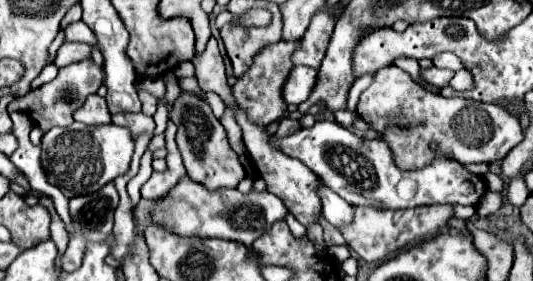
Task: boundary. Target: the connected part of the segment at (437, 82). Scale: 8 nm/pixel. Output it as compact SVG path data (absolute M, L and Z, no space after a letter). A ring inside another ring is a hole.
M424 68L424 70L420 70L420 74L422 74L422 78L428 82L428 84L432 84L432 86L436 86L436 88L444 88L444 86L448 86L448 82L450 82L450 78L454 76L454 72L452 70L440 70L440 68Z

